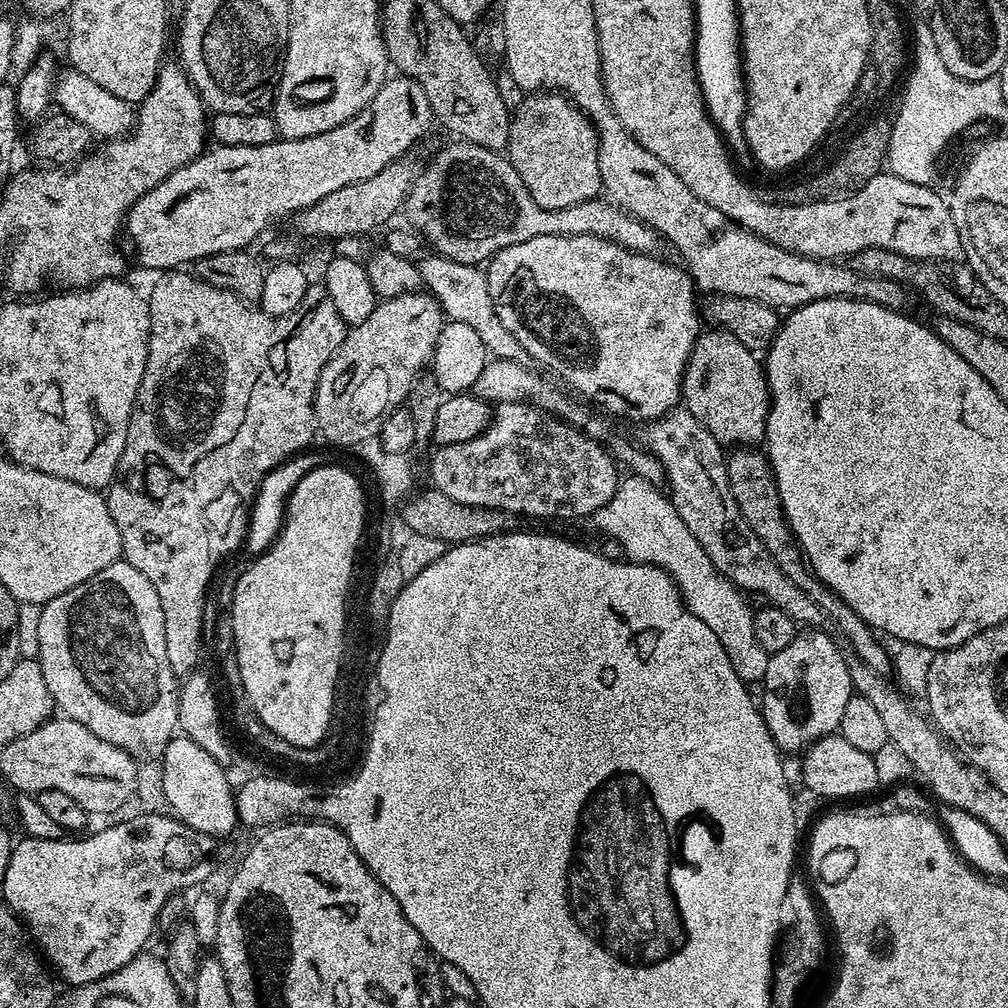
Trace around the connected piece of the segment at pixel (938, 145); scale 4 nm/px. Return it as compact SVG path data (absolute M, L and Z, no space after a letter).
M920 30L916 36L916 53L911 53L907 76L904 96L899 97L899 107L892 121L886 168L891 175L906 178L906 182L932 186L937 183L936 163L944 147L971 124L998 119L1006 102L996 76L985 80L963 80L950 74L946 62L942 62L942 54L938 54L938 46L934 46L934 38L926 30Z

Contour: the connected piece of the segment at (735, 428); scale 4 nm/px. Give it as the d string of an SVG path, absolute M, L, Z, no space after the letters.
M704 330L697 336L684 381L680 383L683 407L688 409L722 446L756 446L764 440L768 425L768 378L766 368L734 334Z

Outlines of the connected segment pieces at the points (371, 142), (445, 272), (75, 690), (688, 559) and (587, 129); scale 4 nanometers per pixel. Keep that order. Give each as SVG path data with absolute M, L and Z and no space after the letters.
M393 75L385 79L367 108L342 122L342 126L334 126L334 130L297 140L277 138L266 146L216 144L209 147L134 202L128 212L126 236L132 239L136 260L144 268L180 270L210 254L239 252L247 249L248 243L258 239L275 220L291 212L303 212L305 208L314 206L314 202L326 198L326 194L334 194L334 190L350 186L350 182L374 178L378 170L401 159L405 155L403 152L410 151L427 134L431 124L434 124L434 117L430 102L420 83L409 76Z
M435 254L427 255L424 258L419 257L415 261L415 266L423 287L439 302L445 317L473 327L489 355L495 359L512 361L522 367L533 369L536 364L533 356L514 338L510 330L502 325L502 320L494 310L487 273L479 265L456 263Z
M121 558L114 561L106 570L98 570L94 578L86 578L74 590L66 590L66 594L58 594L58 598L49 600L43 605L41 617L38 620L38 652L37 657L42 666L42 678L46 678L46 686L50 686L52 703L57 709L60 708L67 719L78 722L90 730L90 734L98 734L102 742L110 742L122 750L126 750L137 761L152 760L163 757L166 746L173 736L177 735L179 718L178 678L170 666L170 658L166 658L166 622L162 622L162 602L158 598L158 590L150 586L150 578L139 570L134 570L128 561Z
M625 475L616 488L614 498L593 513L590 520L596 523L598 531L616 540L617 546L624 551L621 553L632 563L652 564L670 574L684 605L697 618L702 618L702 622L714 630L718 642L722 642L730 658L730 666L734 666L734 674L746 682L763 681L770 653L762 650L762 646L758 646L758 638L754 638L754 612L744 601L745 593L729 582L716 569L714 562L710 562L706 550L698 546L698 538L690 534L671 499L659 487L651 485L646 478Z
M541 90L525 95L523 102L511 113L511 118L506 155L538 206L546 210L562 210L601 195L598 174L600 139L596 127L576 103L555 90Z

